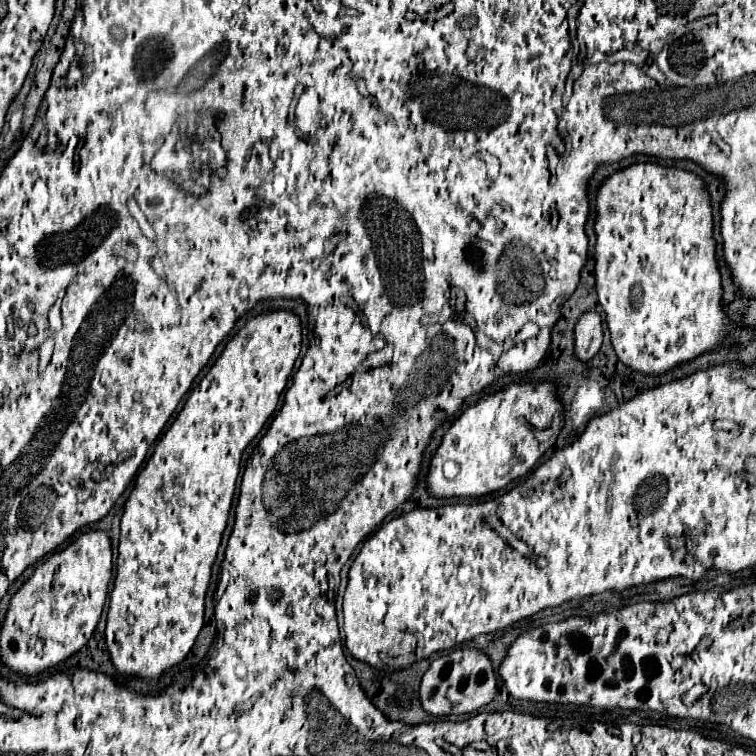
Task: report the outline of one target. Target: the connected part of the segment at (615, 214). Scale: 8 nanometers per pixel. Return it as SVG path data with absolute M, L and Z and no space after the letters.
M638 163L638 165L630 165L624 171L614 173L612 177L608 177L600 189L598 189L598 199L596 199L596 235L598 235L598 243L596 243L596 291L598 291L598 301L606 313L606 321L612 333L612 345L614 351L618 355L618 359L642 373L666 373L670 369L674 369L676 365L682 365L698 355L702 355L704 351L712 351L716 349L726 337L734 337L742 347L746 347L754 335L754 329L736 329L730 319L722 313L722 283L720 283L720 271L718 271L718 263L716 263L716 251L714 251L714 237L712 237L712 209L710 209L710 195L702 183L700 177L696 177L694 173L682 171L682 169L674 169L674 167L662 167L656 163Z

